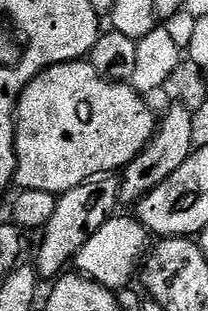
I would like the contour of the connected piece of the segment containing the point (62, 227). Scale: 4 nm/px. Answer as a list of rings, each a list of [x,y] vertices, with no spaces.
[[[110,174],[91,178],[80,186],[61,193],[52,219],[40,230],[42,241],[38,244],[38,260],[36,259],[39,277],[50,282],[63,275],[69,269],[66,268],[69,264],[71,267],[84,242],[88,242],[88,238],[96,234],[96,230],[100,230],[100,226],[104,226],[104,222],[115,215],[117,208],[114,207],[119,207],[119,204],[118,180]]]

